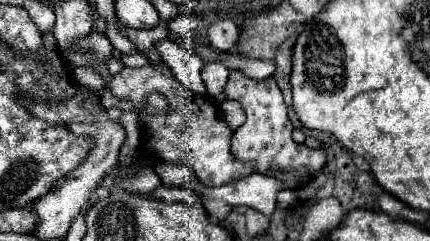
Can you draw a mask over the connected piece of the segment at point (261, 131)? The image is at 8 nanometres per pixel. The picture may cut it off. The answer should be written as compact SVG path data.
M232 72L226 84L226 98L238 100L246 112L246 122L232 136L232 154L242 162L254 162L260 174L282 174L286 188L296 188L302 182L314 178L326 162L326 152L312 150L304 144L292 140L292 122L288 118L288 108L284 104L282 92L276 86L274 78L256 82L240 72Z

